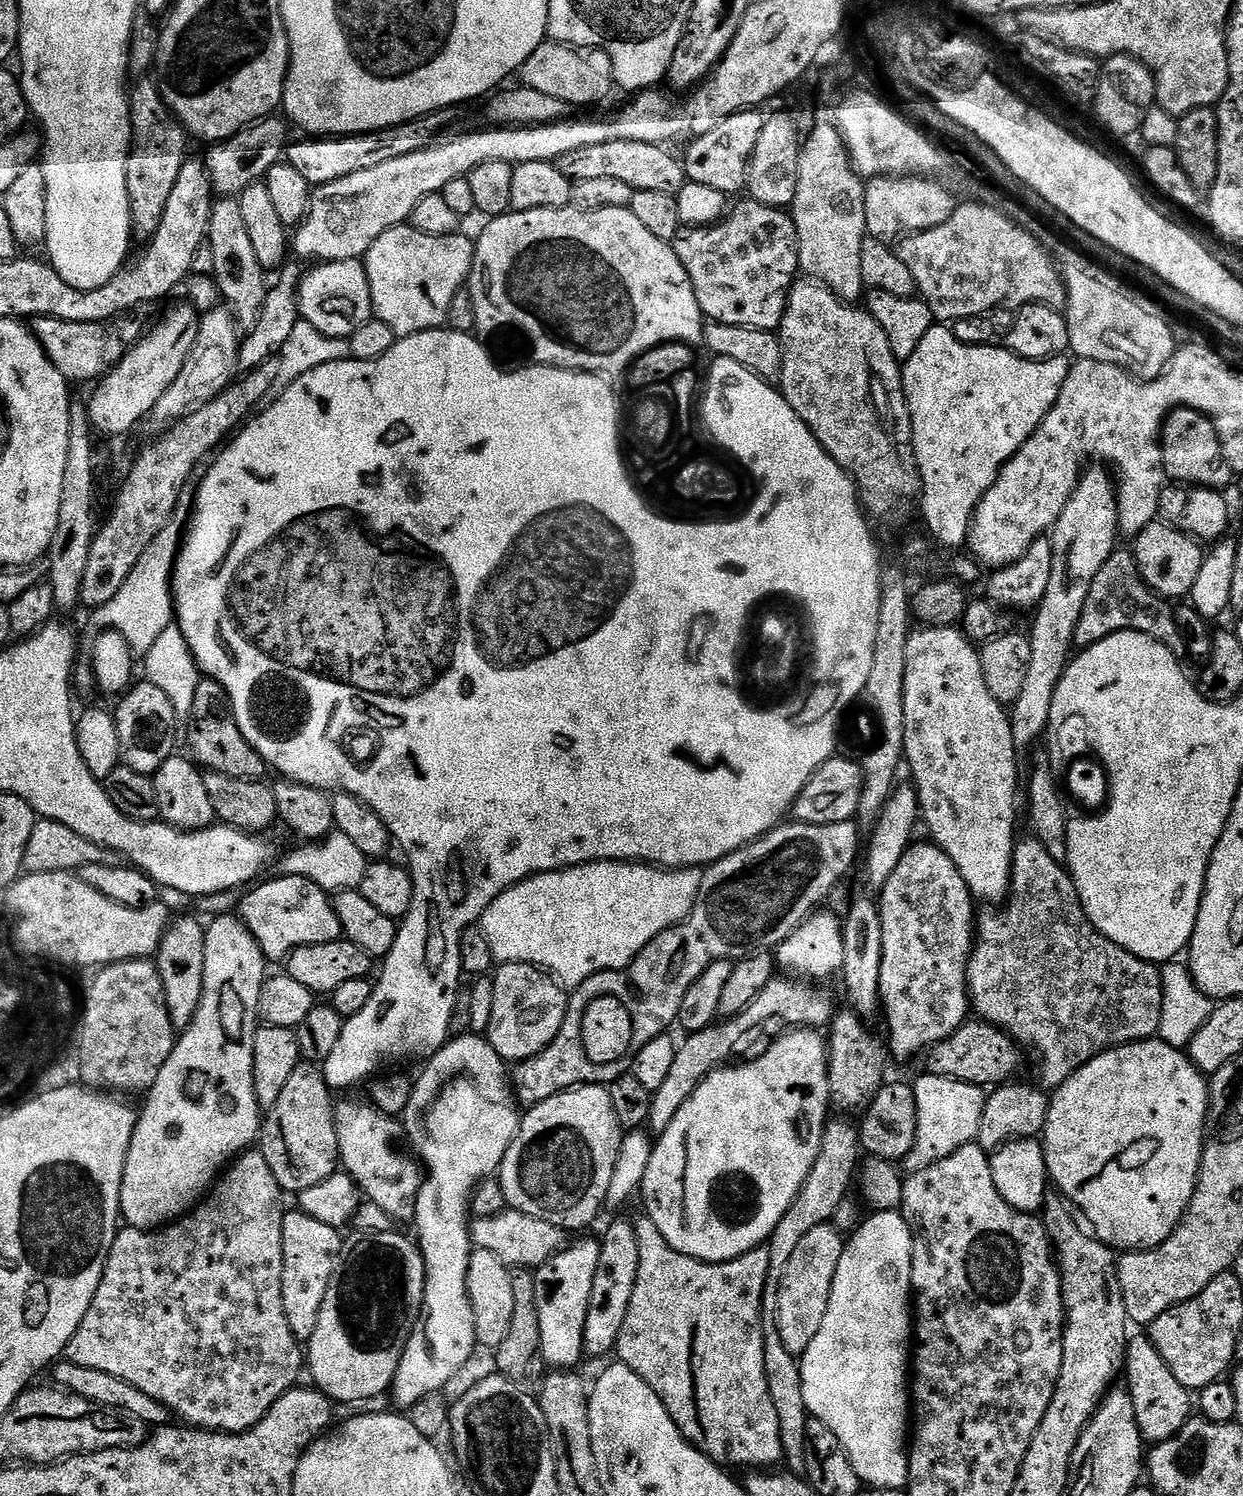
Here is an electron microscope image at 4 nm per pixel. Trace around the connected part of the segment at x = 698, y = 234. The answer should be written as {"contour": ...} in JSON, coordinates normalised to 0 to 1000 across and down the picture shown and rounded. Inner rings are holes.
{"contour":[[[599,132],[588,142],[589,140],[584,146],[575,150],[551,154],[549,159],[543,161],[544,169],[558,191],[562,205],[570,215],[577,214],[573,215],[586,219],[609,219],[611,222],[624,222],[634,204],[634,197],[644,181],[640,152],[633,141],[620,139],[604,132]]]}

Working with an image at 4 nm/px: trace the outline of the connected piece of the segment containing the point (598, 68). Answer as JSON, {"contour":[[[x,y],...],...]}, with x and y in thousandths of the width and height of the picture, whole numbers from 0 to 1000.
{"contour":[[[438,28],[423,39],[420,46],[421,55],[424,58],[442,63],[459,71],[463,70],[479,70],[494,61],[492,40],[482,33],[467,34],[463,31],[447,28]]]}

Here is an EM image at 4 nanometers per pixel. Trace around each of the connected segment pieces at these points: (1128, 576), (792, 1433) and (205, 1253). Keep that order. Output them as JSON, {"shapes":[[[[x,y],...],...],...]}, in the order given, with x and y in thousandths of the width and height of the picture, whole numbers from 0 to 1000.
{"shapes":[[[[899,368],[895,370],[890,378],[883,381],[883,386],[880,386],[880,392],[877,392],[877,400],[874,400],[874,405],[870,405],[870,413],[867,413],[865,432],[871,434],[893,424],[908,421],[928,426],[942,436],[949,437],[953,435],[953,426],[946,417],[944,404],[920,391],[914,372],[910,368]]],[[[676,747],[679,749],[667,748],[663,753],[663,760],[661,761],[661,769],[658,771],[658,774],[655,777],[655,779],[652,782],[652,785],[648,787],[648,790],[645,793],[645,795],[642,798],[642,801],[636,806],[636,809],[632,809],[632,811],[629,814],[629,817],[626,817],[626,820],[623,822],[623,825],[618,829],[616,832],[619,838],[619,849],[616,854],[616,860],[615,860],[615,868],[613,870],[613,880],[618,884],[615,885],[615,910],[616,910],[616,921],[619,926],[619,934],[623,934],[623,943],[626,945],[626,953],[629,959],[629,967],[631,967],[631,976],[633,981],[638,985],[644,985],[648,981],[648,971],[647,973],[647,965],[650,963],[650,952],[652,953],[652,947],[650,941],[645,934],[645,924],[644,923],[644,912],[641,907],[637,906],[632,902],[632,900],[629,900],[629,894],[628,890],[625,889],[623,884],[626,878],[626,865],[629,860],[629,852],[632,852],[632,846],[636,844],[636,841],[639,839],[639,836],[645,830],[645,828],[648,828],[648,825],[652,825],[652,822],[655,822],[655,820],[659,818],[665,818],[670,815],[672,810],[679,802],[683,801],[685,794],[685,788],[687,789],[690,786],[690,779],[693,775],[693,768],[692,766],[692,757],[688,751],[685,751],[685,748]]],[[[200,769],[190,773],[186,780],[175,788],[163,804],[155,807],[150,813],[128,822],[97,820],[87,839],[79,865],[76,865],[76,870],[72,870],[69,881],[66,881],[66,886],[63,886],[60,894],[56,894],[55,898],[54,911],[72,913],[72,916],[82,916],[82,918],[92,918],[92,921],[98,921],[98,924],[111,926],[114,932],[121,932],[121,934],[133,939],[136,945],[142,946],[142,944],[148,949],[146,950],[155,955],[189,959],[200,957],[211,951],[220,937],[239,927],[241,914],[243,917],[243,898],[237,894],[227,873],[227,820],[230,805],[225,803],[225,799],[227,795],[217,779],[214,779],[214,774],[208,769]]]]}

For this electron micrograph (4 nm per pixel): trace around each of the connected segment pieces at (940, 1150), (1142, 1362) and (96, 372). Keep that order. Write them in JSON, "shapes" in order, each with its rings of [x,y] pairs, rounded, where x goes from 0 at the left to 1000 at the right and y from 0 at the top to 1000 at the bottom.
{"shapes":[[[[743,718],[733,725],[737,735],[737,765],[729,776],[731,784],[740,783],[751,777],[783,764],[788,755],[793,730],[788,725],[778,725],[760,719]]],[[[912,892],[907,896],[907,905],[906,907],[906,920],[907,917],[907,926],[906,930],[911,934],[912,937],[912,945],[916,951],[916,956],[918,961],[924,966],[929,967],[934,965],[936,963],[940,963],[942,960],[946,960],[951,956],[951,953],[960,946],[961,936],[957,934],[957,928],[951,926],[951,924],[948,924],[948,921],[944,921],[944,918],[941,918],[941,913],[938,913],[938,910],[935,908],[935,905],[932,905],[932,902],[928,900],[927,896],[923,892]]],[[[31,211],[25,215],[24,219],[26,224],[29,225],[29,228],[34,231],[34,234],[40,239],[40,242],[43,242],[47,250],[50,250],[51,253],[59,257],[68,257],[70,254],[77,255],[86,251],[97,243],[97,240],[100,239],[101,235],[105,233],[111,227],[111,221],[109,222],[109,219],[106,217],[100,217],[97,219],[90,219],[93,218],[91,218],[89,216],[67,217],[66,215],[50,215],[47,213]]]]}

